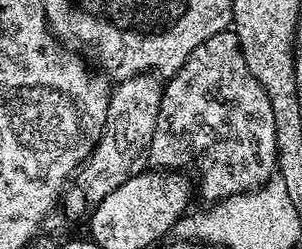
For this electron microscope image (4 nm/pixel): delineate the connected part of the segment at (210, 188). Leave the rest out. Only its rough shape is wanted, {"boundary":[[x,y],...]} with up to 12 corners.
{"boundary":[[233,30],[165,81],[149,163],[206,202],[270,183],[276,122]]}

